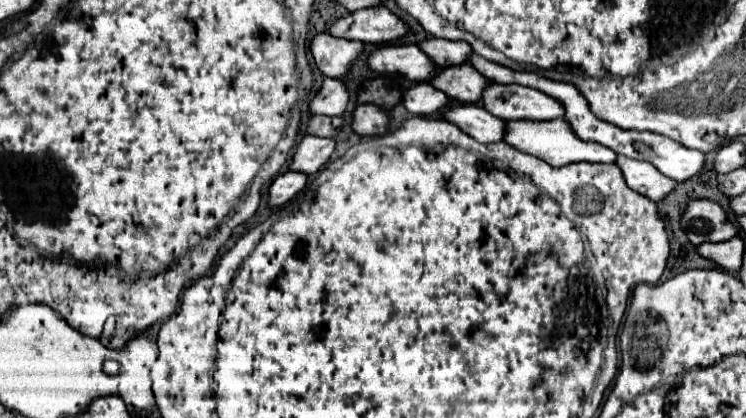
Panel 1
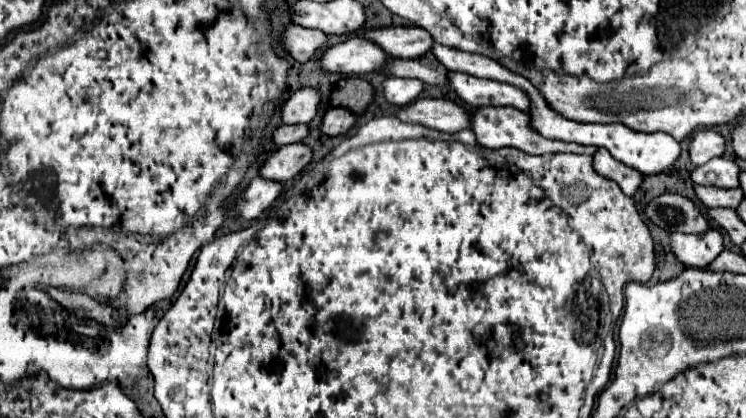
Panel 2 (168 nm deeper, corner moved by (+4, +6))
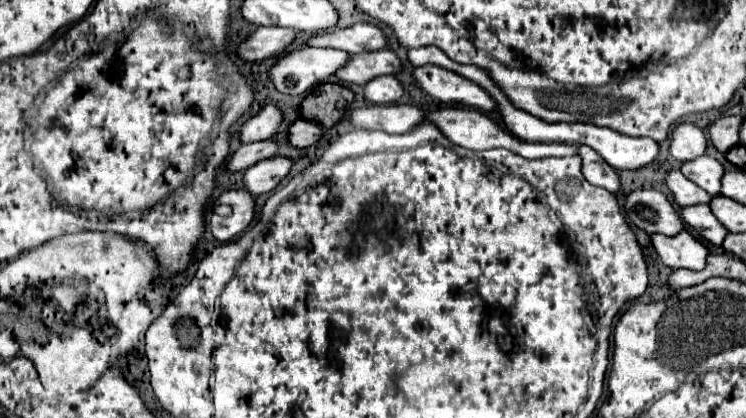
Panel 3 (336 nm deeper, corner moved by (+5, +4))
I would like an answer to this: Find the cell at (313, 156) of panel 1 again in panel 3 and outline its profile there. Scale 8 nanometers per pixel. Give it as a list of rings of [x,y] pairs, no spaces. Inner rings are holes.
[[[278,156],[278,158],[266,158],[260,164],[254,164],[254,166],[246,168],[246,172],[242,176],[244,190],[250,192],[252,196],[268,194],[290,172],[290,164],[292,162],[288,158]]]

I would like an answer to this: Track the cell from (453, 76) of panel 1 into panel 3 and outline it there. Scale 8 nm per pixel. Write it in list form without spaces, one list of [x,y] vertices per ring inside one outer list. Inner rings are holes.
[[[378,50],[378,52],[362,52],[362,54],[350,56],[348,62],[342,68],[338,68],[338,74],[334,76],[340,82],[366,84],[376,76],[396,74],[398,70],[400,70],[398,56],[392,50]]]

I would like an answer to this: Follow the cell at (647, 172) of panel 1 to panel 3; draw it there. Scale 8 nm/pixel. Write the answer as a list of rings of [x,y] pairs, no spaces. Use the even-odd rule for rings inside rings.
[[[580,146],[578,156],[582,158],[582,174],[584,178],[600,188],[606,188],[608,192],[618,192],[620,188],[620,178],[614,168],[610,168],[598,152],[592,152],[592,148]]]

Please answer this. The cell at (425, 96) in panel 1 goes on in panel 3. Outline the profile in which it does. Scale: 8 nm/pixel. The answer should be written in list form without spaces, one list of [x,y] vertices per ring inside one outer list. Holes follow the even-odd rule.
[[[378,76],[364,86],[364,98],[372,104],[392,104],[404,94],[402,84],[392,76]]]

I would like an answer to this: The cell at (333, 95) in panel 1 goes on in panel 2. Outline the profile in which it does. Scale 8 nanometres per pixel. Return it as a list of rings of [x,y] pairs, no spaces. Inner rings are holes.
[[[315,88],[297,90],[283,106],[283,124],[311,122],[319,110],[321,94]]]

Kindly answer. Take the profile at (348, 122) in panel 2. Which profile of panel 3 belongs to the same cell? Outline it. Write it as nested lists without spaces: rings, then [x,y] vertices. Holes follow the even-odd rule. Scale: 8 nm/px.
[[[296,120],[290,128],[288,128],[288,144],[292,148],[308,148],[312,144],[316,144],[322,138],[324,130],[320,124],[310,122],[310,120]]]

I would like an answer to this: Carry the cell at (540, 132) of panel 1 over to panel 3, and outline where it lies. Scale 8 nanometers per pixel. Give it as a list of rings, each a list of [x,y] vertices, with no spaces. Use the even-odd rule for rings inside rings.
[[[439,107],[438,110],[426,112],[426,120],[434,124],[452,144],[468,148],[468,150],[490,150],[490,148],[506,148],[522,158],[546,158],[546,156],[572,156],[576,154],[576,146],[572,144],[532,144],[518,140],[514,134],[506,132],[500,124],[492,122],[484,112],[466,107]]]

